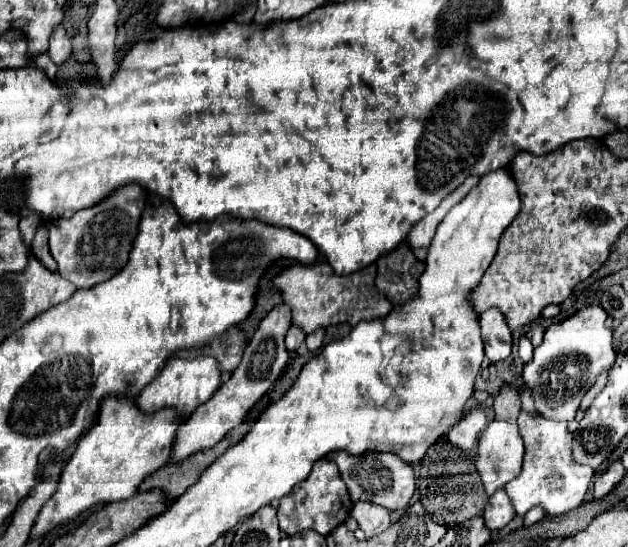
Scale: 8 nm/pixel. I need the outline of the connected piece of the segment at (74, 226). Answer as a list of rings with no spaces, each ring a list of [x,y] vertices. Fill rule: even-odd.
[[[128,183],[112,191],[98,205],[82,209],[70,219],[50,221],[46,225],[50,233],[48,245],[52,257],[58,263],[58,273],[70,283],[74,283],[78,289],[88,289],[116,275],[128,261],[128,253],[138,233],[144,199],[144,189],[136,183]]]

